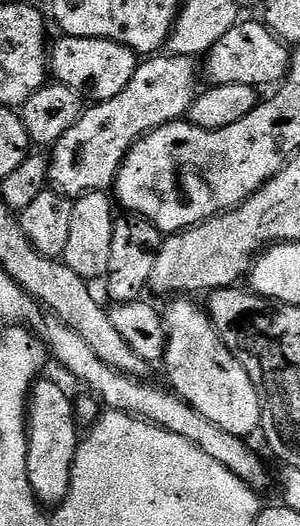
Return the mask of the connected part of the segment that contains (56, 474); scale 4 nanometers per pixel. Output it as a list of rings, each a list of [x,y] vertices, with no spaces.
[[[42,378],[30,389],[28,405],[28,480],[34,488],[34,495],[43,506],[58,506],[66,499],[74,459],[78,453],[80,435],[76,419],[74,400],[54,380]]]

